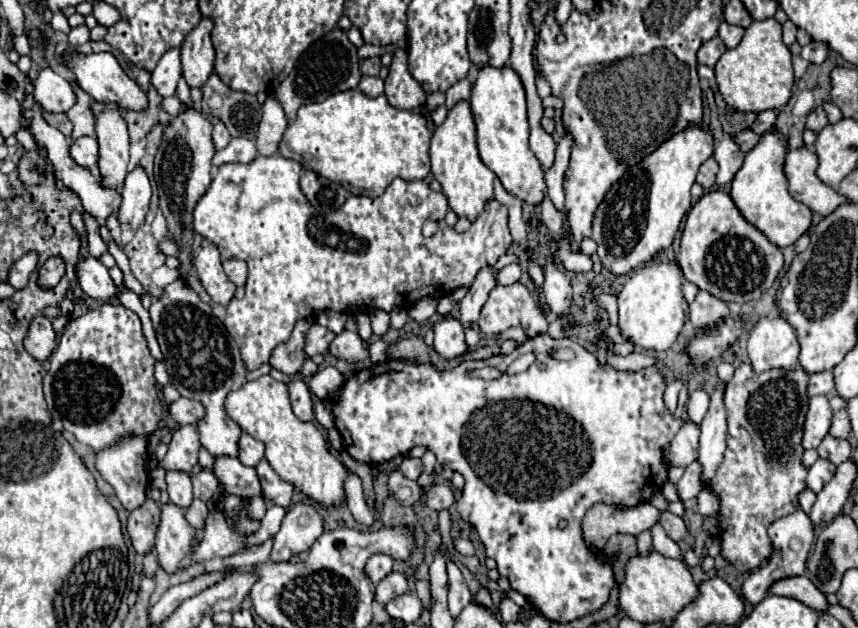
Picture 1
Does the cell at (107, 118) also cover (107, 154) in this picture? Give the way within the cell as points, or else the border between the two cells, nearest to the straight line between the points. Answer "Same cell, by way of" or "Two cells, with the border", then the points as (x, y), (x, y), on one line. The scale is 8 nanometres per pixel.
Same cell, by way of (106, 152)

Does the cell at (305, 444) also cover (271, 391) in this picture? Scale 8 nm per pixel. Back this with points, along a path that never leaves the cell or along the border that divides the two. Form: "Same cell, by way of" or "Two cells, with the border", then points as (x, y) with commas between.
Same cell, by way of (277, 423), (276, 402)

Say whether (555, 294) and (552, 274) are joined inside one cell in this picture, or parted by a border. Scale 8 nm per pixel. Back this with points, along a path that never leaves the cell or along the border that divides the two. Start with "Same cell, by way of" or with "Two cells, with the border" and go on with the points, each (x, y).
Same cell, by way of (554, 292)

